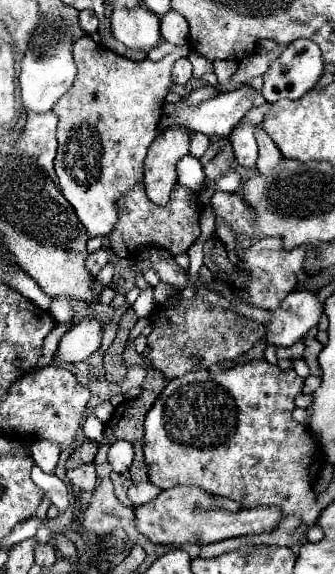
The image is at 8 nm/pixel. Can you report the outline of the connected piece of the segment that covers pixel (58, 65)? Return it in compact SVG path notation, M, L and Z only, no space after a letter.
M38 27L34 33L32 33L32 39L28 43L28 51L24 53L24 59L22 59L22 69L20 69L20 93L22 93L22 105L26 111L34 111L34 113L46 113L54 107L54 103L70 89L74 77L76 77L76 63L72 59L72 41L64 41L62 39L62 45L54 45L54 33L56 29L42 29Z

